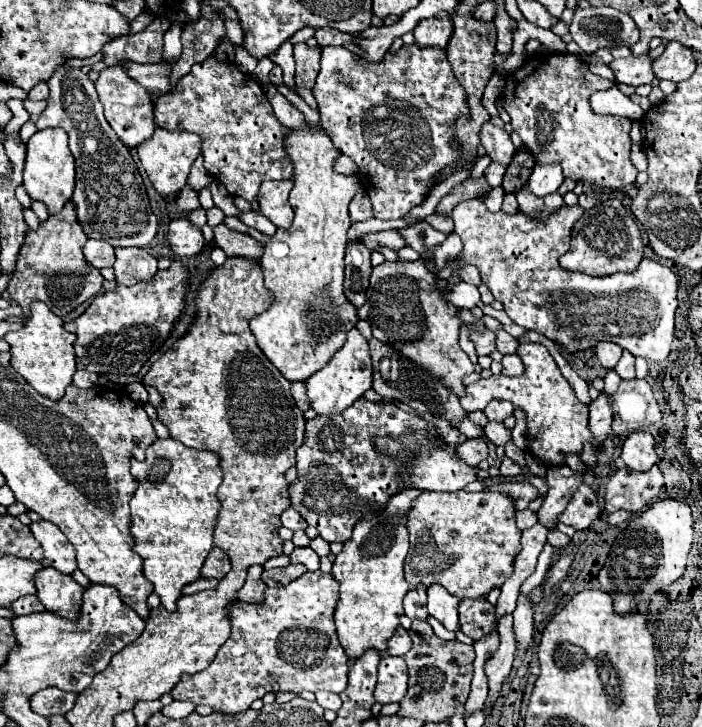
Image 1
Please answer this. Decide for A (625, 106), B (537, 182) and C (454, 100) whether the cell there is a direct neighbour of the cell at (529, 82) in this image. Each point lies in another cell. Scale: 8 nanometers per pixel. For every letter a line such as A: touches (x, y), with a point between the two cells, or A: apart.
A: touches (605, 114)
B: touches (554, 163)
C: apart

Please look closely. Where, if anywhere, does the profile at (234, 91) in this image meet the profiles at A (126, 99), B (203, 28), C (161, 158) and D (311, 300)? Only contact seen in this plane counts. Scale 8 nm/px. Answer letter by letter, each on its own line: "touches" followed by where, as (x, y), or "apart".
A: touches (153, 115)
B: touches (190, 69)
C: touches (184, 130)
D: touches (288, 154)

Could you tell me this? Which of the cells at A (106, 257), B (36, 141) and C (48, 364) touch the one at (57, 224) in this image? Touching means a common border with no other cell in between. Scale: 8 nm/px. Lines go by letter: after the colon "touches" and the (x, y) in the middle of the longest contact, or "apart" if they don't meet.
A: touches (87, 260)
B: touches (62, 208)
C: touches (45, 305)

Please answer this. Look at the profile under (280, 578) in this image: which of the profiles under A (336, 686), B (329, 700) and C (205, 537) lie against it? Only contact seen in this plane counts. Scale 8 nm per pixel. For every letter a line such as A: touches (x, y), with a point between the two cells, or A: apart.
A: touches (288, 583)
B: apart
C: apart

